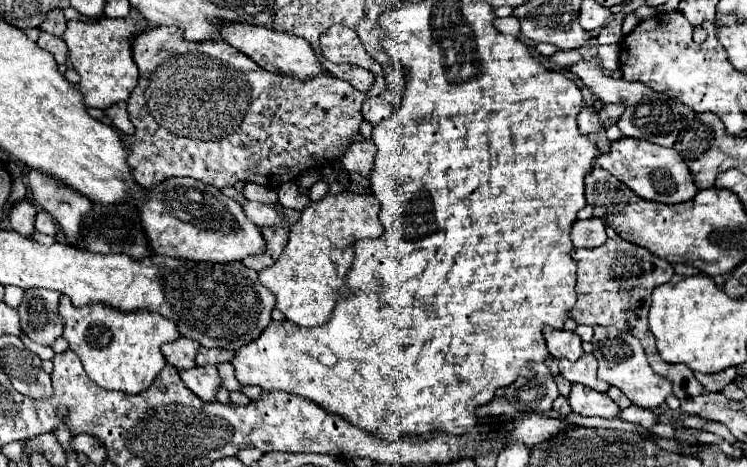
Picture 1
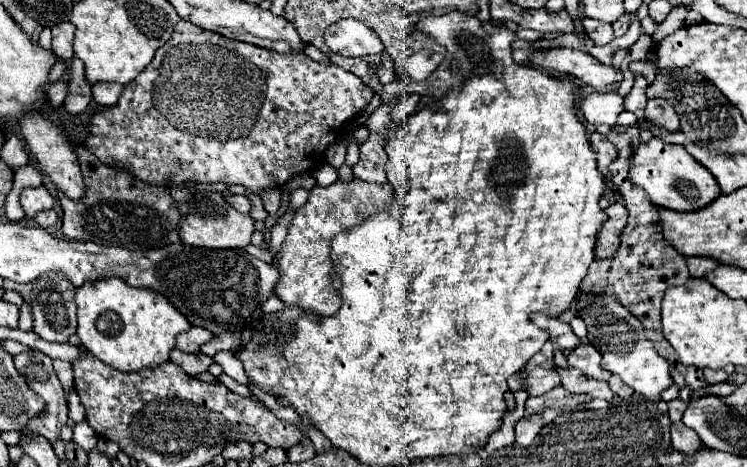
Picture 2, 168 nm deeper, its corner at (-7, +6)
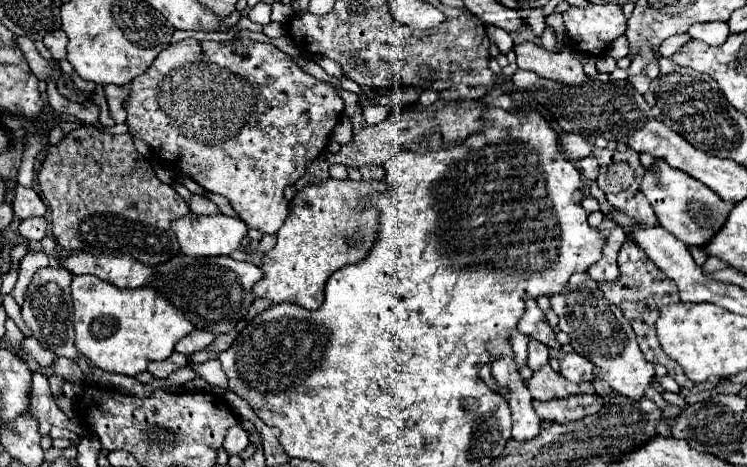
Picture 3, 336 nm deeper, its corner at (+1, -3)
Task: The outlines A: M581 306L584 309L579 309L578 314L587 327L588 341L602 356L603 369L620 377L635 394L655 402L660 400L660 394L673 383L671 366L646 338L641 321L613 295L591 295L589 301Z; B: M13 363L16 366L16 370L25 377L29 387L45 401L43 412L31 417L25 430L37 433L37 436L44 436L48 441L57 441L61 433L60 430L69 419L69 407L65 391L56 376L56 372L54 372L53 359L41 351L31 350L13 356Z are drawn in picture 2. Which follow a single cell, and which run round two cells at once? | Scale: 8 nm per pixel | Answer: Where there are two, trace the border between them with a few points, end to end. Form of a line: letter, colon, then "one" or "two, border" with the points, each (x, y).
A: one
B: one

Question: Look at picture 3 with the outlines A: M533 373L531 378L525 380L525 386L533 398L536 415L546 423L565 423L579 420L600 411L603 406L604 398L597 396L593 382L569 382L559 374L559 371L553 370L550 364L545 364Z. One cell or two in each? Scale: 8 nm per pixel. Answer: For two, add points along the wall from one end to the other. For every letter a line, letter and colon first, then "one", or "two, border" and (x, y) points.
A: two, border (596, 395), (578, 394), (562, 399), (533, 400)

